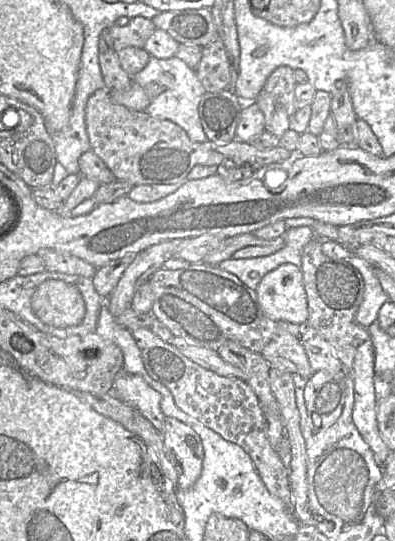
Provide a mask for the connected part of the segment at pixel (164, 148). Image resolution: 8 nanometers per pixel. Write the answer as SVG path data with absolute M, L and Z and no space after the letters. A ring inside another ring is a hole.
M106 89L96 90L88 99L85 109L85 122L91 149L100 157L118 180L128 181L134 186L150 184L182 184L187 180L189 172L196 165L218 166L225 160L236 165L248 163L255 170L289 159L293 153L282 146L259 149L249 142L235 139L227 144L210 140L193 142L187 133L170 120L152 117L146 111L129 109L113 101L111 93Z

